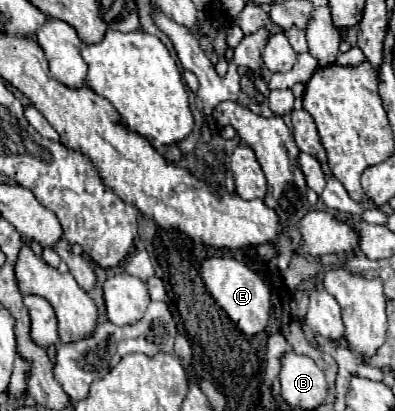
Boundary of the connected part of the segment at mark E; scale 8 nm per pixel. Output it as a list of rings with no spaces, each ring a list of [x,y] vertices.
[[[206,258],[202,262],[202,280],[216,304],[244,334],[254,336],[266,328],[270,310],[270,290],[264,280],[244,262],[238,262],[236,258]]]

